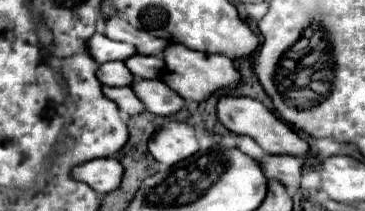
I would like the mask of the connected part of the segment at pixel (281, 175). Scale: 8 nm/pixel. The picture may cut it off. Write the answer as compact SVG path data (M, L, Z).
M272 155L264 157L262 169L268 179L282 183L288 189L298 189L302 181L302 171L304 171L304 161L300 157L292 155Z

